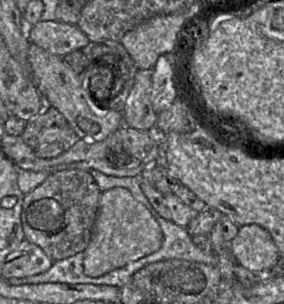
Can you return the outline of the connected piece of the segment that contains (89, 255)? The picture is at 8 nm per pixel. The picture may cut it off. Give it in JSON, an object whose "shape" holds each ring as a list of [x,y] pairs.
{"shape":[[[123,187],[102,192],[91,239],[84,251],[83,271],[89,277],[100,277],[160,249],[163,233],[150,211]]]}

